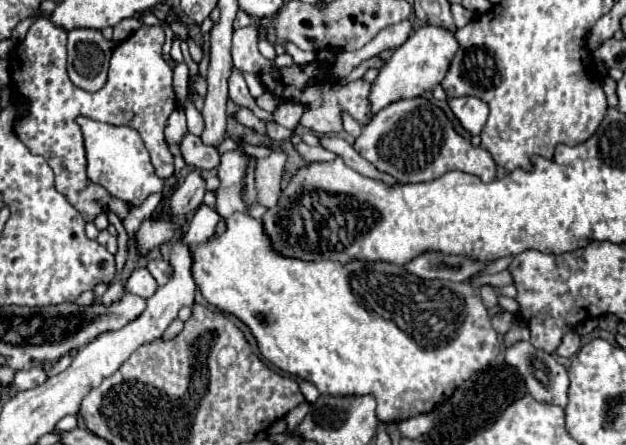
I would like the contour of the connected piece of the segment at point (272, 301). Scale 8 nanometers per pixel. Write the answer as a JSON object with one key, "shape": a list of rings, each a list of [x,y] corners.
{"shape":[[[199,206],[183,234],[183,242],[191,246],[191,270],[203,298],[245,322],[257,338],[261,354],[271,364],[315,384],[323,396],[371,394],[377,398],[377,418],[381,422],[403,422],[439,408],[501,350],[479,288],[471,284],[421,280],[403,266],[387,262],[349,262],[343,266],[331,260],[303,262],[283,258],[273,250],[261,220],[237,212],[229,216],[225,234],[213,240],[217,222],[219,214],[215,208]]]}

